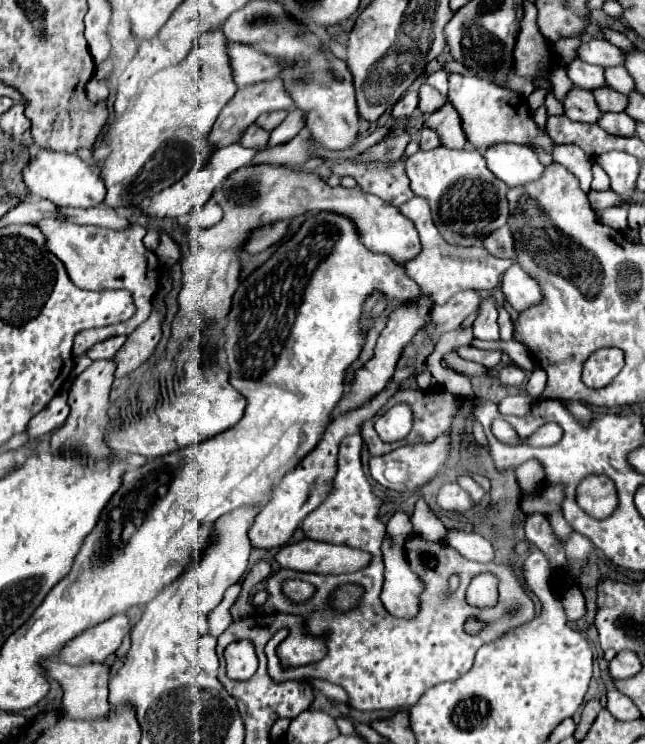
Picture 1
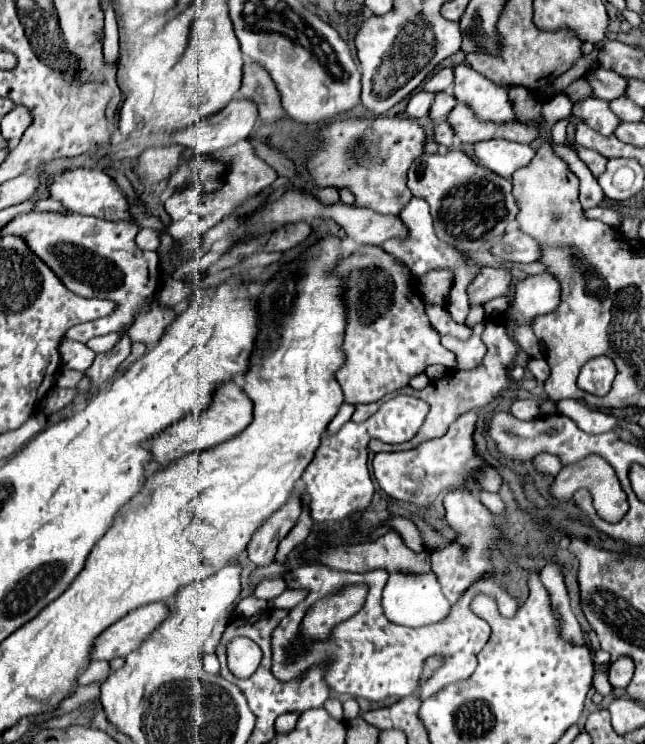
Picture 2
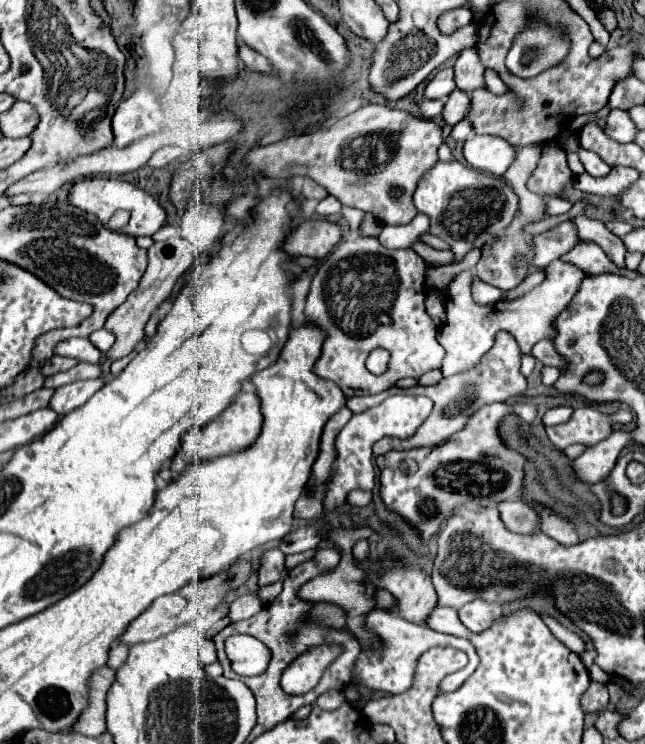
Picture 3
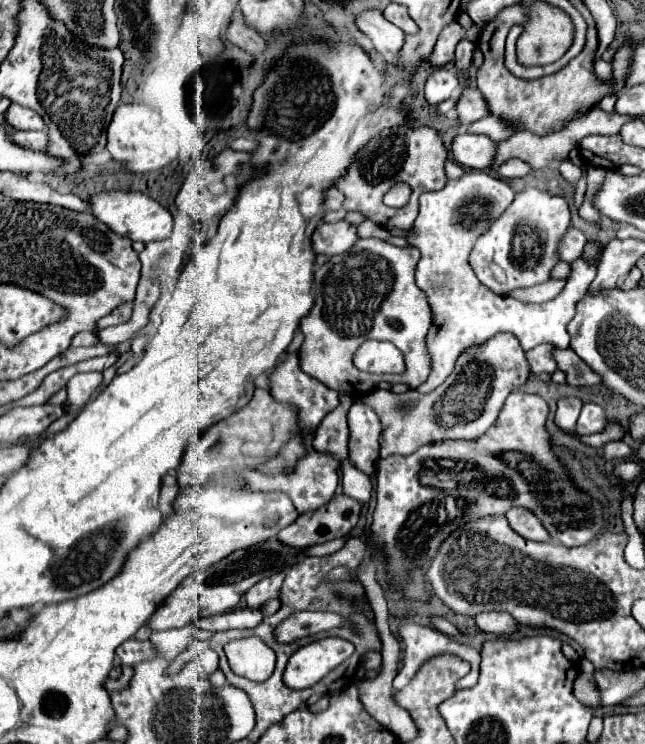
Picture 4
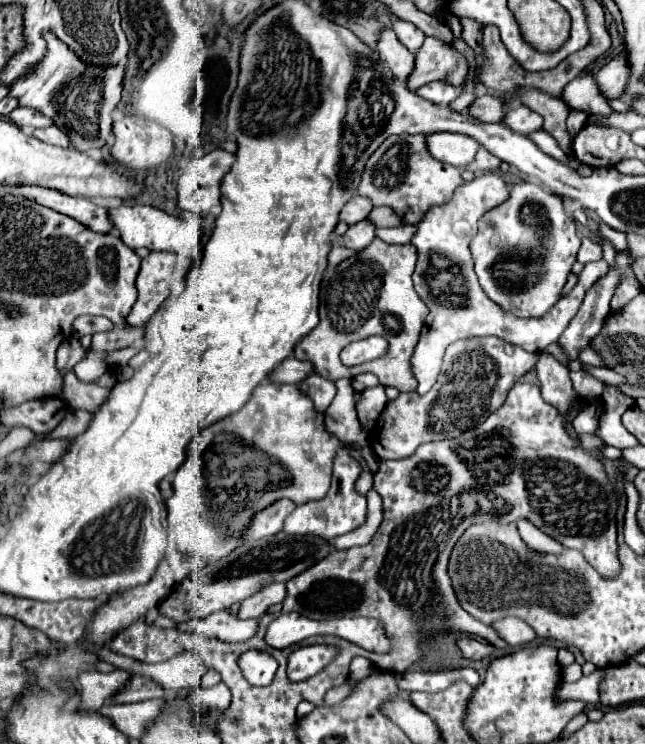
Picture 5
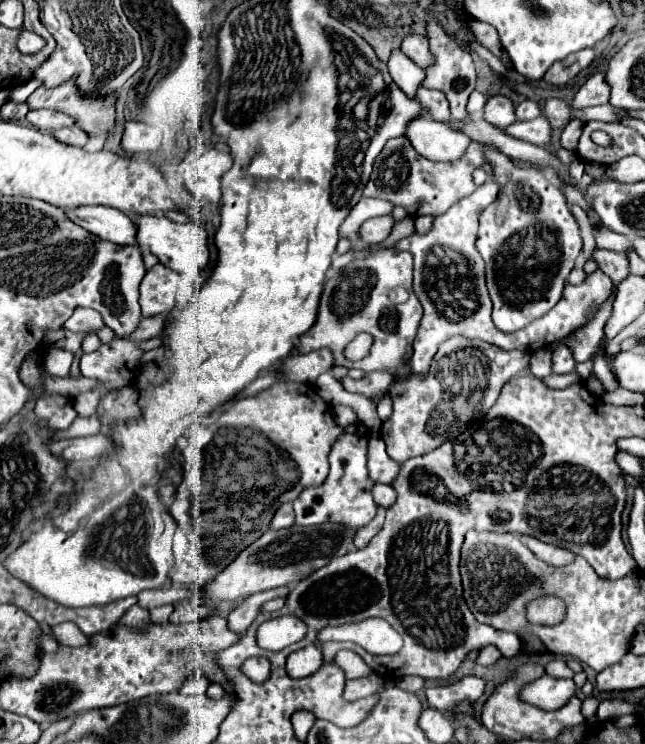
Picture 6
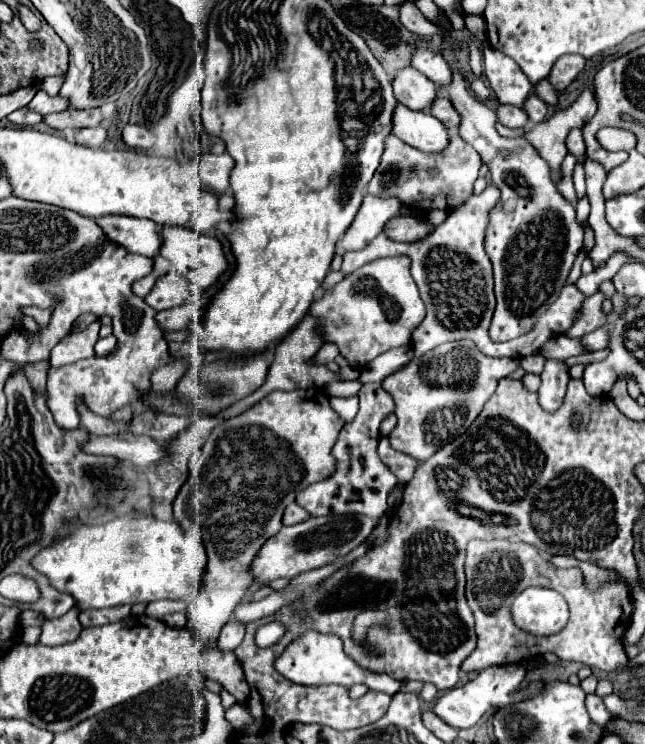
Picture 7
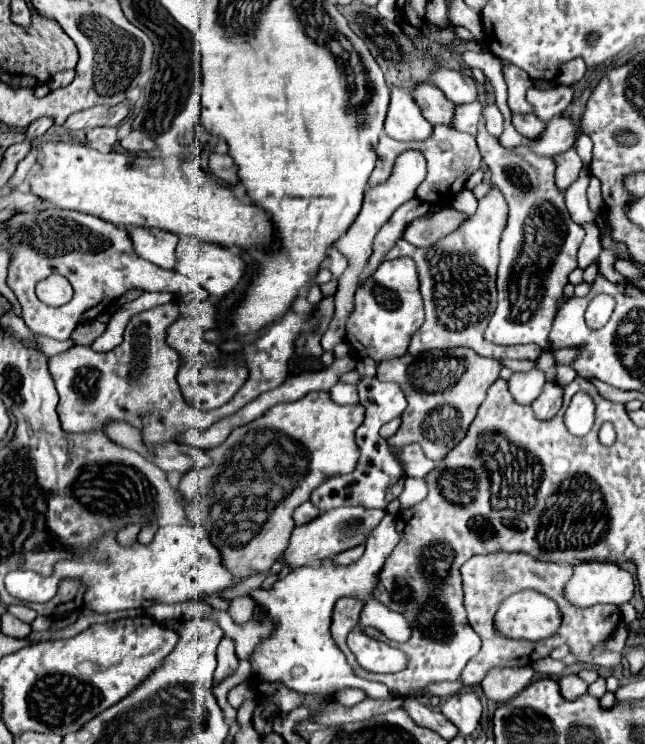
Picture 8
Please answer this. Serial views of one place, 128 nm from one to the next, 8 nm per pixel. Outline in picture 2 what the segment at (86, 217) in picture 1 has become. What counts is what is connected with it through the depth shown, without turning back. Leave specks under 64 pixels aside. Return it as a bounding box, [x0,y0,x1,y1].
[36,198,70,214]

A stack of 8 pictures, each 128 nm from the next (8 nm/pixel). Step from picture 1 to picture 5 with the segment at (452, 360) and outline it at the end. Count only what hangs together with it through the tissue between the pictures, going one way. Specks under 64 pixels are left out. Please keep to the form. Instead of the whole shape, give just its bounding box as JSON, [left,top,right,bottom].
[294,238,428,392]

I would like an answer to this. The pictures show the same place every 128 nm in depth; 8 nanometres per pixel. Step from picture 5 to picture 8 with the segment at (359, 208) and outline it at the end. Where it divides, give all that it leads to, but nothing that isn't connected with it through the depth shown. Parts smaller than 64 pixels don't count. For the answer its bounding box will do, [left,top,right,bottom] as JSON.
[322,150,426,352]

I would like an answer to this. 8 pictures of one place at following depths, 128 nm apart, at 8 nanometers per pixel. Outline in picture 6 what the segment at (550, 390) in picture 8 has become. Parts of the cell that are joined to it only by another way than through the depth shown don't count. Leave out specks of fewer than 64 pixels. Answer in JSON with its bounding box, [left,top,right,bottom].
[552,342,576,374]

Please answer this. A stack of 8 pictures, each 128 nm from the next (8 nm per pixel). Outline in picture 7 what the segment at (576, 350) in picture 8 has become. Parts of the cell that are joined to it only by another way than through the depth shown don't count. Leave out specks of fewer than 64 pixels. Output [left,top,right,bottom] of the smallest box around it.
[584,326,610,350]

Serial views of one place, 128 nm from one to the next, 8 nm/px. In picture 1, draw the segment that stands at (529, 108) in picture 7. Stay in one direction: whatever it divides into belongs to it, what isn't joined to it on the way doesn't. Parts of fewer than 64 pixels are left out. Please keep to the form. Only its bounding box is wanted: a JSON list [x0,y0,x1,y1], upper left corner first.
[420,128,440,150]

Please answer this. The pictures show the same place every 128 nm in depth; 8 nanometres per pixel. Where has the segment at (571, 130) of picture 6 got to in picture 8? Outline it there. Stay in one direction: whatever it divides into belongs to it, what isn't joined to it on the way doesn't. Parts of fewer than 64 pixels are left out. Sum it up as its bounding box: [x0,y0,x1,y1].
[576,134,592,166]

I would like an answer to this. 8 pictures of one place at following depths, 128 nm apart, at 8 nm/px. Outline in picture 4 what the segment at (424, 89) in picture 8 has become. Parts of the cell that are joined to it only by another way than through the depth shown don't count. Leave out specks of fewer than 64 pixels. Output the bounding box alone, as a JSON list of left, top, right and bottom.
[356,8,404,62]

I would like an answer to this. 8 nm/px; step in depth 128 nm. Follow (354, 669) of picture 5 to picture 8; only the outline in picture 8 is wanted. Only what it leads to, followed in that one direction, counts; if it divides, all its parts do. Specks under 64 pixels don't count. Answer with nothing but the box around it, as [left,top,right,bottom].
[252,514,410,698]

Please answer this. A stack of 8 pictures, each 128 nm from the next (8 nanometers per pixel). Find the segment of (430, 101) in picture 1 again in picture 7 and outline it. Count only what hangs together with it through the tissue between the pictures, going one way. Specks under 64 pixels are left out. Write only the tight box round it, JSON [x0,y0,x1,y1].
[496,104,528,128]

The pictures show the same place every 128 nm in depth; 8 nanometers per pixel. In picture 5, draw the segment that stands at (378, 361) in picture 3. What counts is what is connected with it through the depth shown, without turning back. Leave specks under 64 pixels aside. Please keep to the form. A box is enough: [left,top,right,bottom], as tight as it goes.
[340,174,608,394]

